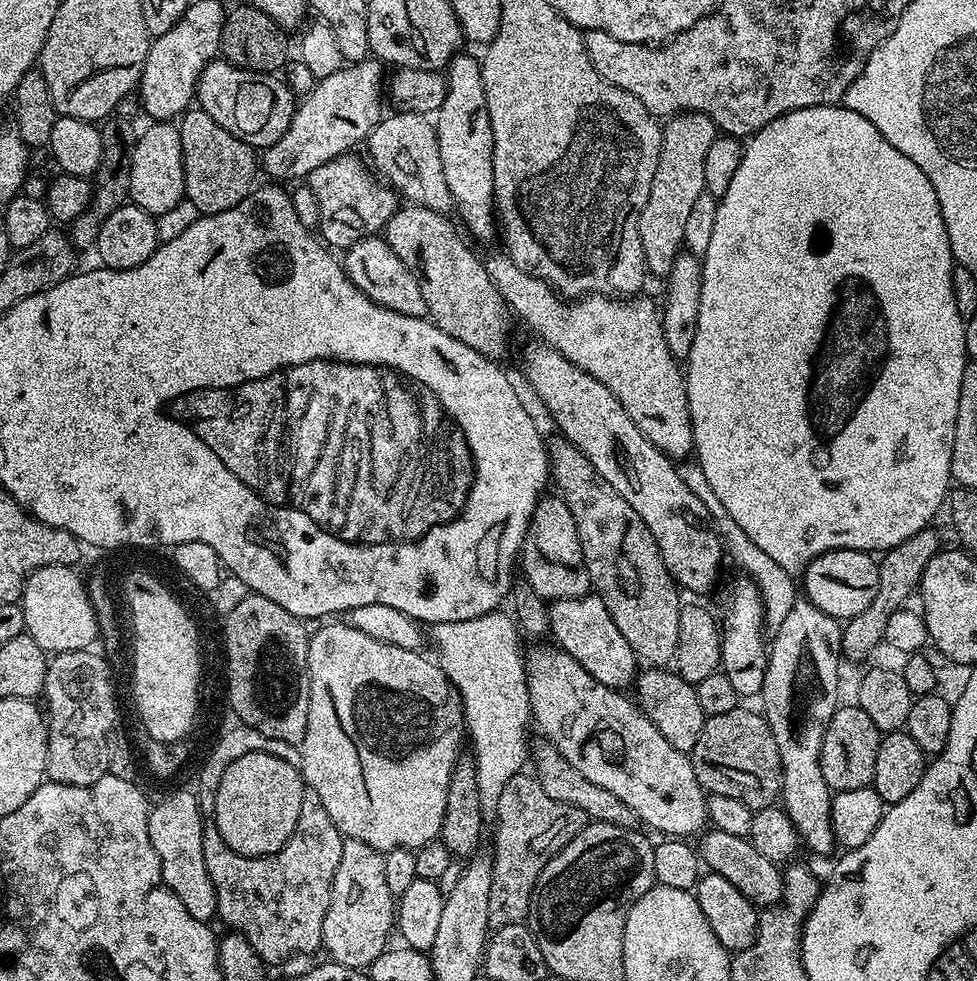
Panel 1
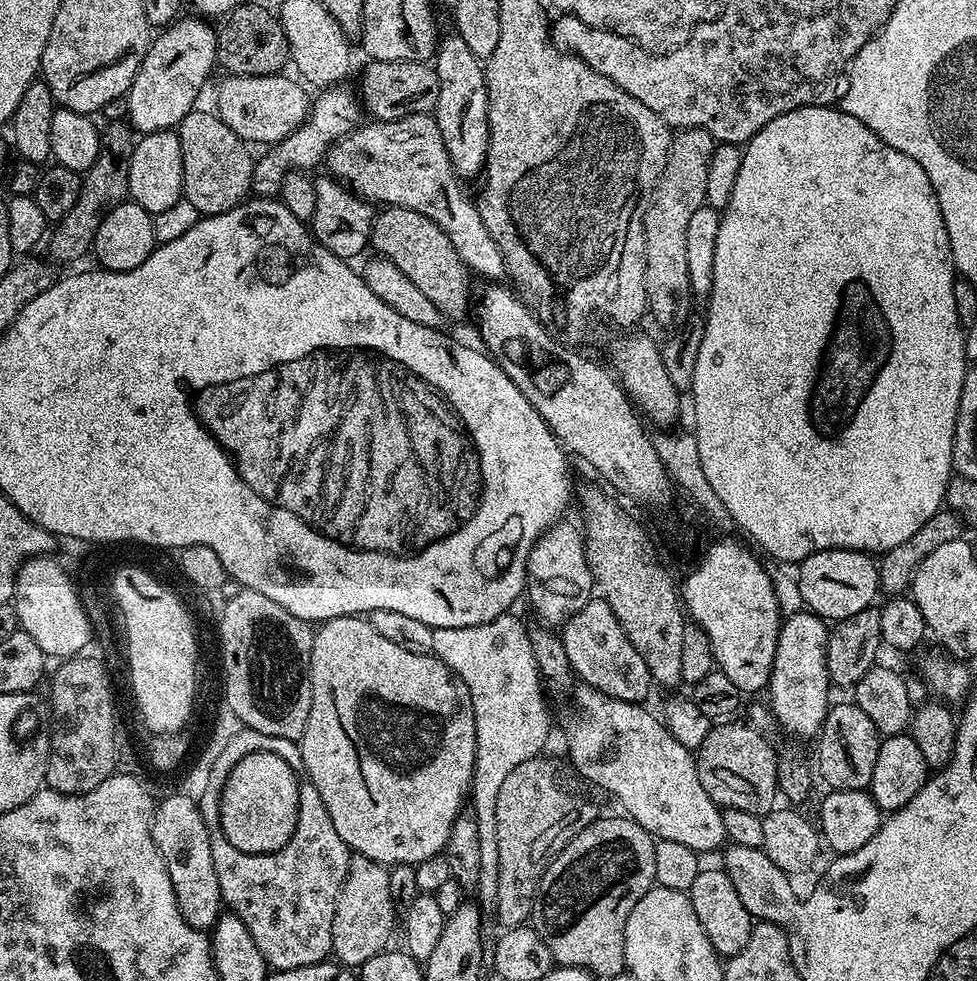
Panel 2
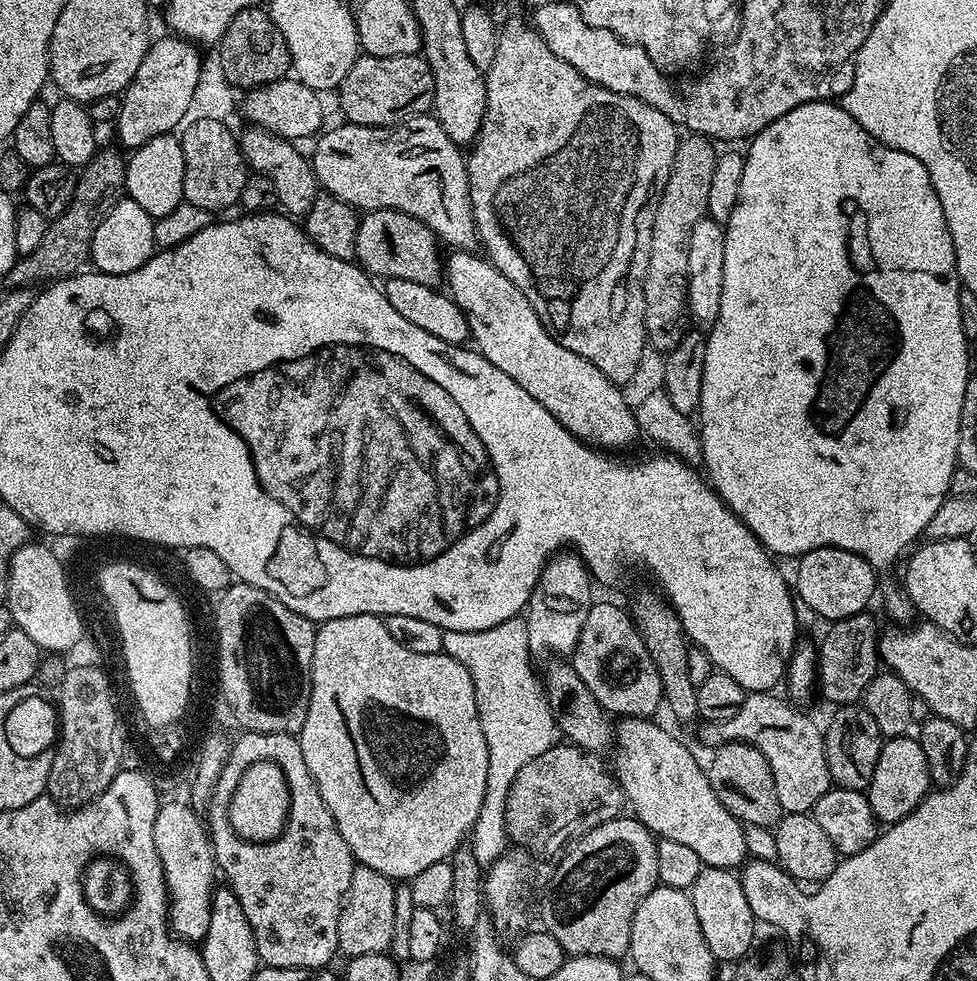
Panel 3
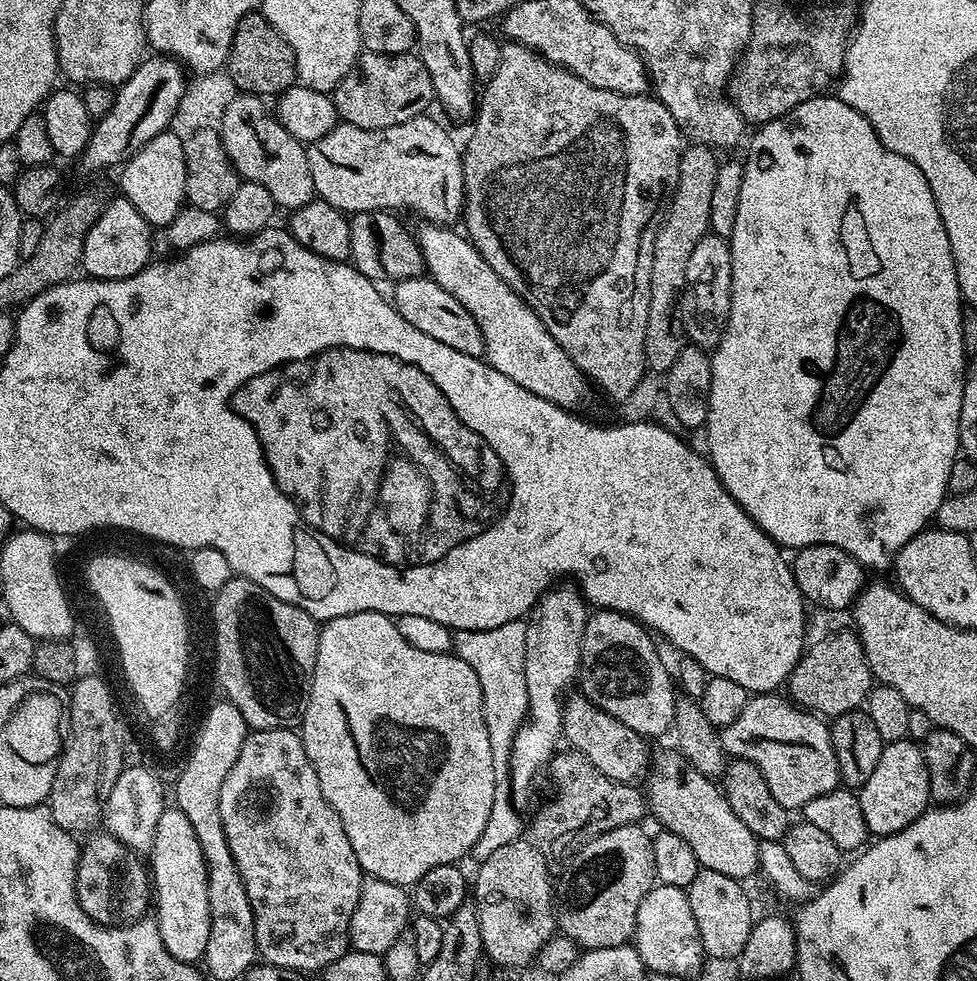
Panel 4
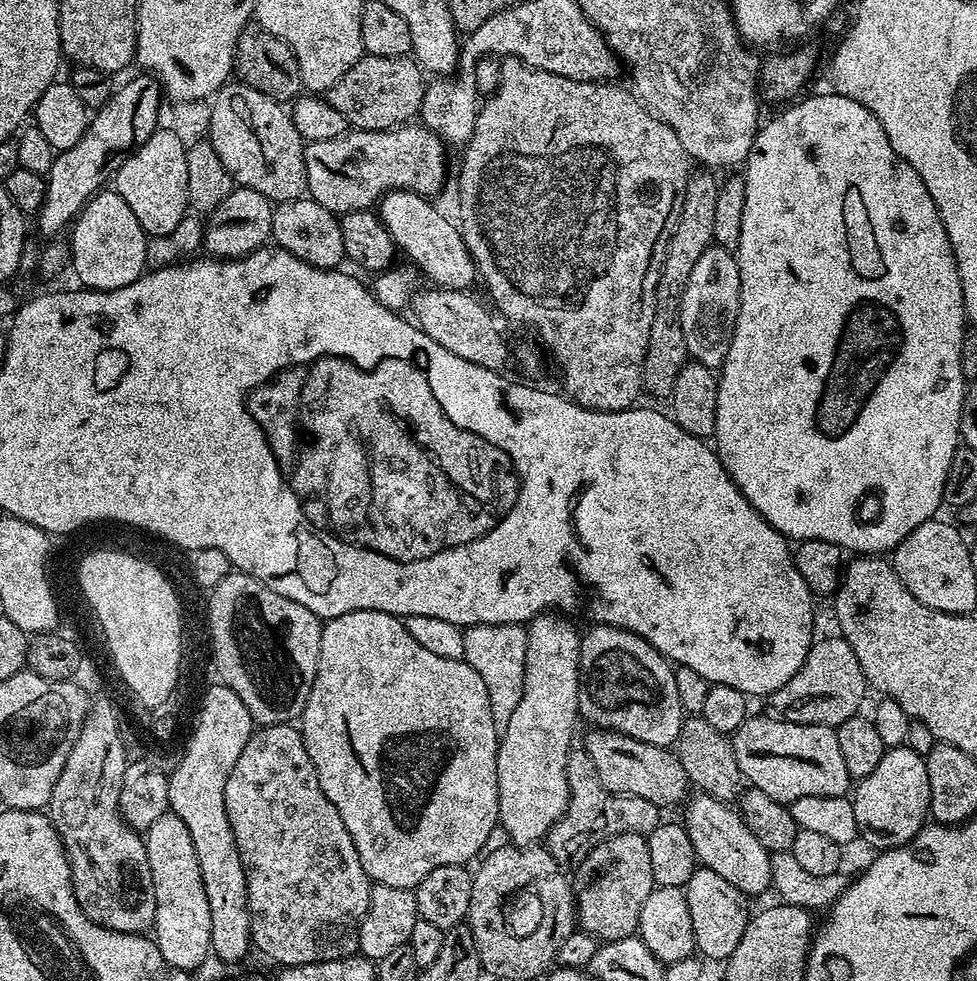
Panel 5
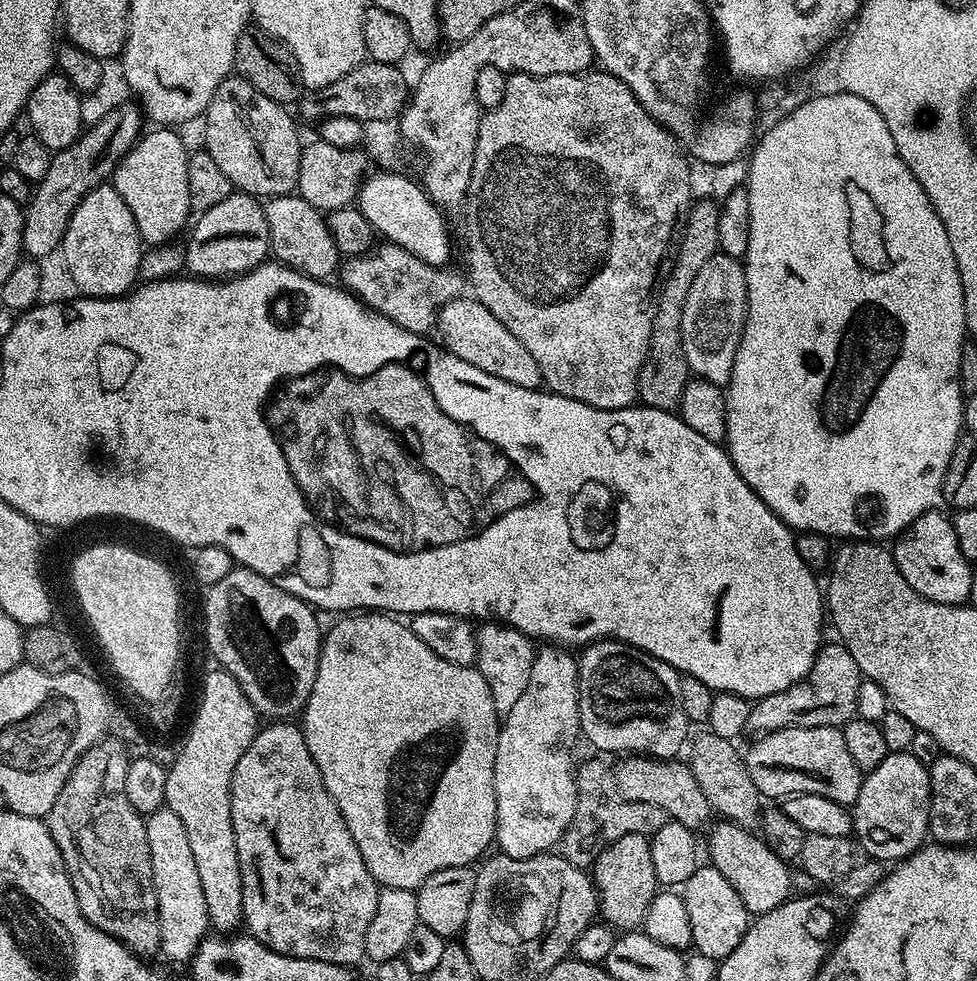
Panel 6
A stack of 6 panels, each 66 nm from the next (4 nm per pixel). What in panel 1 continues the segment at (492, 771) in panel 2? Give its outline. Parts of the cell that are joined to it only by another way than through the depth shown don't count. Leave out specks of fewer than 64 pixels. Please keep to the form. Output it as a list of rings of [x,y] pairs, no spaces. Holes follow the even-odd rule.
[[[497,610],[494,612],[488,612],[486,615],[479,615],[476,619],[467,619],[461,622],[450,622],[450,623],[438,623],[431,627],[430,638],[432,638],[436,644],[438,654],[436,654],[438,663],[441,669],[447,675],[448,681],[455,688],[458,698],[463,706],[465,729],[468,733],[468,738],[474,754],[472,754],[472,761],[475,766],[475,778],[478,783],[478,796],[479,796],[479,806],[482,807],[482,814],[486,820],[493,819],[496,815],[496,810],[498,806],[498,799],[501,798],[502,787],[506,786],[506,782],[510,778],[519,775],[519,772],[523,769],[521,768],[525,758],[528,758],[528,744],[526,748],[526,740],[528,738],[528,724],[529,728],[532,722],[532,707],[529,705],[529,690],[528,690],[528,679],[525,678],[525,657],[522,653],[522,648],[520,652],[520,640],[522,641],[522,636],[519,631],[515,619],[509,614],[503,613],[502,610]]]

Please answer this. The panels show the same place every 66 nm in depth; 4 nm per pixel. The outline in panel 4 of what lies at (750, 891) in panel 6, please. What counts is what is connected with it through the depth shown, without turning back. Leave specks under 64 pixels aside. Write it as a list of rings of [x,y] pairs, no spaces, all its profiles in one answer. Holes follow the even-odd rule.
[[[671,750],[664,757],[661,758],[660,764],[653,763],[651,765],[650,771],[646,776],[646,808],[650,813],[650,816],[653,816],[654,819],[660,823],[659,827],[665,832],[673,832],[678,834],[678,838],[682,838],[689,844],[689,846],[694,850],[695,856],[698,858],[701,868],[709,868],[710,870],[718,870],[718,874],[726,874],[730,878],[744,882],[747,881],[747,876],[757,875],[759,869],[759,844],[760,841],[757,840],[756,835],[750,830],[746,830],[745,824],[742,822],[742,818],[738,818],[738,814],[734,814],[734,810],[730,810],[730,802],[726,802],[724,797],[721,785],[717,783],[715,779],[711,776],[704,776],[698,769],[692,767],[683,756],[680,755],[679,751]]]

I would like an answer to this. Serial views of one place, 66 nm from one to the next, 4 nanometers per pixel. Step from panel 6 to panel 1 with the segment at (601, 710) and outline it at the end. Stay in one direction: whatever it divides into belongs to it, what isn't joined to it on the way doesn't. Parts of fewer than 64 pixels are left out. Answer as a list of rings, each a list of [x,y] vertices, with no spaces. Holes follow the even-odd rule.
[[[595,594],[570,598],[569,600],[551,601],[548,609],[548,627],[553,641],[564,651],[569,652],[580,665],[602,686],[610,686],[624,690],[635,681],[638,675],[638,657],[636,651],[622,638],[622,630],[614,626],[614,618],[610,618],[610,610]]]

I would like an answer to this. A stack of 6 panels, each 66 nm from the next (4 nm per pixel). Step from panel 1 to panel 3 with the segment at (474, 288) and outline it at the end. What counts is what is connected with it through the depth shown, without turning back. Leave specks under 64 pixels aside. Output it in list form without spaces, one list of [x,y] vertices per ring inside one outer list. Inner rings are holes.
[[[379,208],[373,212],[364,212],[360,216],[360,225],[356,235],[356,259],[369,276],[373,278],[406,278],[406,282],[418,282],[422,286],[436,288],[442,280],[442,252],[436,233],[431,232],[418,218],[405,212]]]

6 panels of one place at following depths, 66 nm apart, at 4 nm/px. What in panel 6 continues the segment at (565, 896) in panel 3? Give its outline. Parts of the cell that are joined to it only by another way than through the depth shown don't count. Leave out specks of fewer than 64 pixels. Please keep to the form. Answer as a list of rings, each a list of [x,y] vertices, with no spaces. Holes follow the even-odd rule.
[[[626,834],[618,838],[596,859],[590,869],[592,883],[596,886],[598,912],[603,923],[617,930],[636,930],[644,923],[650,902],[656,897],[658,885],[654,862],[650,859],[649,837]]]

